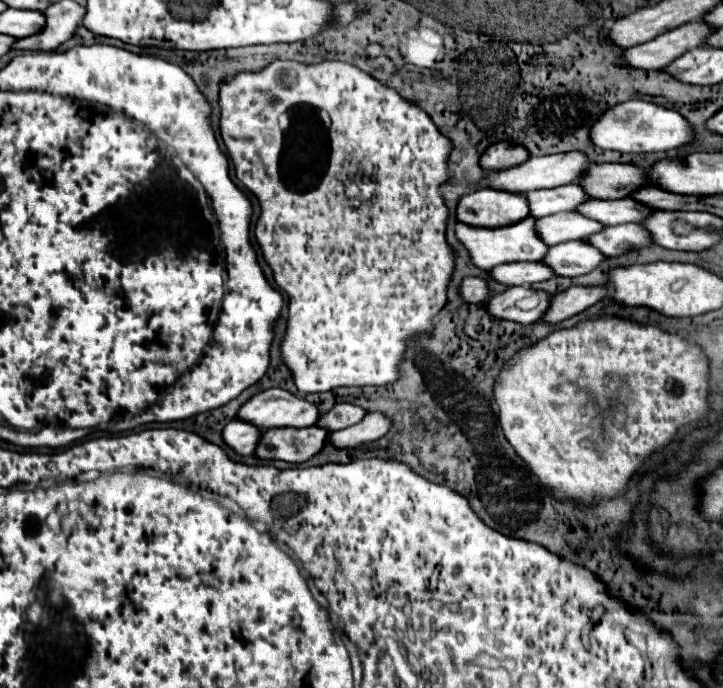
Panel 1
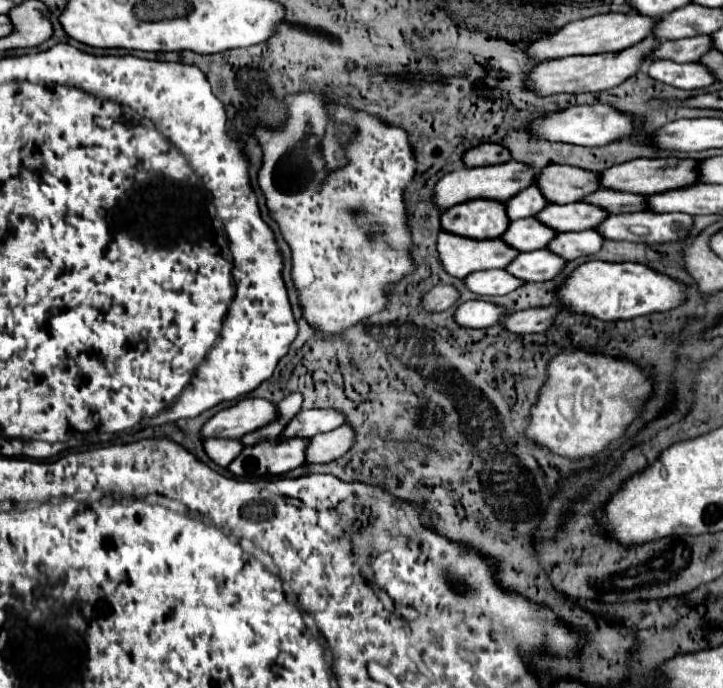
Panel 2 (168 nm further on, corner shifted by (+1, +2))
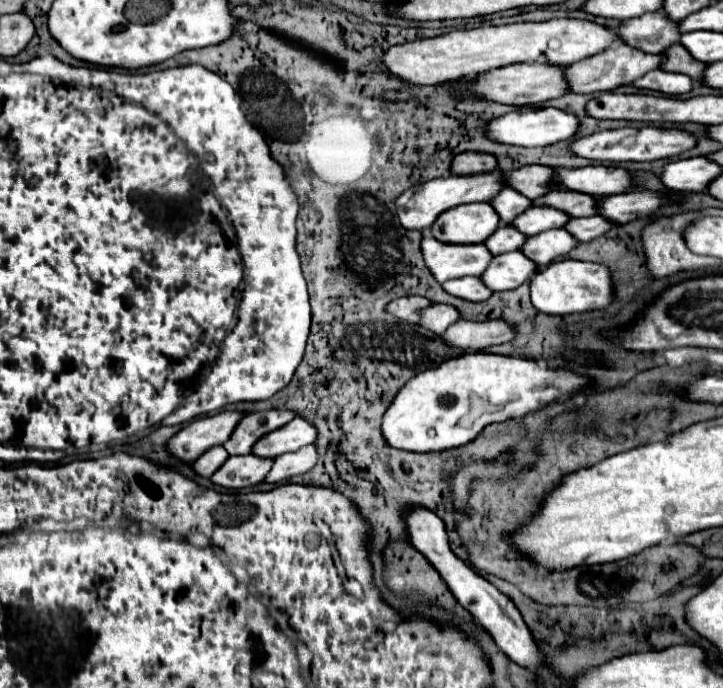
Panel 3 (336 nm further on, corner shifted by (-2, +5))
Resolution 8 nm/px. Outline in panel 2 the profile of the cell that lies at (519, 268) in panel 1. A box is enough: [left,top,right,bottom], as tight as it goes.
[466,268,524,296]

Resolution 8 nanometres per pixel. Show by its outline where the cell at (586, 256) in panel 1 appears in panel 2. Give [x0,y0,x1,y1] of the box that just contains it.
[508,248,568,282]

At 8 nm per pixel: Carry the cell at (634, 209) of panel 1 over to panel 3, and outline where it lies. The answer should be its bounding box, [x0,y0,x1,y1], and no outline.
[511,207,569,237]

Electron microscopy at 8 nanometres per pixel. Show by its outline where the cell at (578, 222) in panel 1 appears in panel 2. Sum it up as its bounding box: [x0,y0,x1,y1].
[502,218,556,252]

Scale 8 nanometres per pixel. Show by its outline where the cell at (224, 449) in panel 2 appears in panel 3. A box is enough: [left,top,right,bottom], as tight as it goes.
[193,445,227,477]

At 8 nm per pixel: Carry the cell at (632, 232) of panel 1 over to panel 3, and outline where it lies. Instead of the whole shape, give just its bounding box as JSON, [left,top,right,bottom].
[519,229,579,267]

